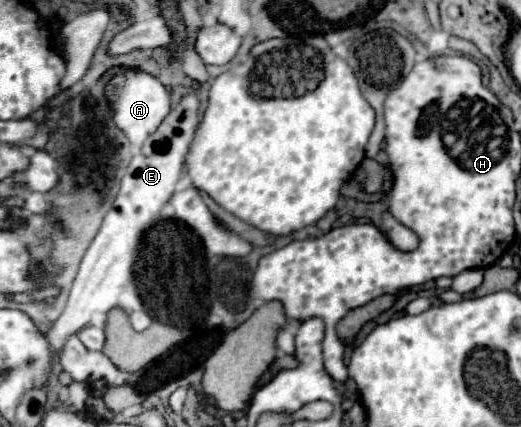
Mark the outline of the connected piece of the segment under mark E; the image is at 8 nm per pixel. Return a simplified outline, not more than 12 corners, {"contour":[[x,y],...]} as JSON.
{"contour":[[192,90],[128,164],[82,254],[52,352],[116,308],[138,236],[170,200],[200,122]]}

